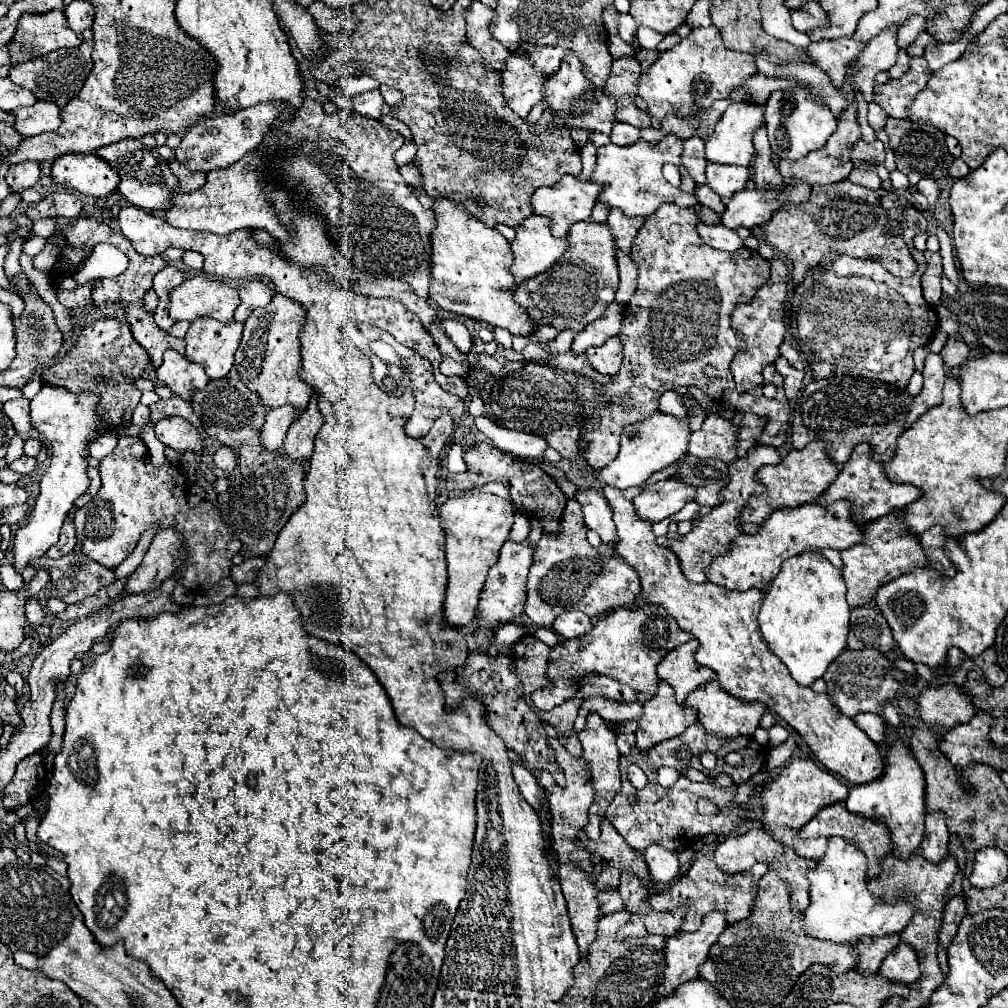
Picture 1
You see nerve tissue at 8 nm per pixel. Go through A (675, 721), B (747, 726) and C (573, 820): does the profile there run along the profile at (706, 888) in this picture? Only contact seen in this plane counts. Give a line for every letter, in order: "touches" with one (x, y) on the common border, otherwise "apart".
A: apart
B: apart
C: apart

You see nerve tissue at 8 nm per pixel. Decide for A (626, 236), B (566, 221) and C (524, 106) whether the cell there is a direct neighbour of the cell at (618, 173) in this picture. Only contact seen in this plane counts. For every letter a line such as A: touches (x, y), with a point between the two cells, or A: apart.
A: touches (625, 214)
B: touches (600, 186)
C: apart

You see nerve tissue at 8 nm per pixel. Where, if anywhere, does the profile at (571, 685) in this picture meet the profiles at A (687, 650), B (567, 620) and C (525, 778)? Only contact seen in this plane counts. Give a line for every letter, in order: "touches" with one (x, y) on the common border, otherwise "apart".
A: touches (665, 656)
B: touches (582, 635)
C: apart

